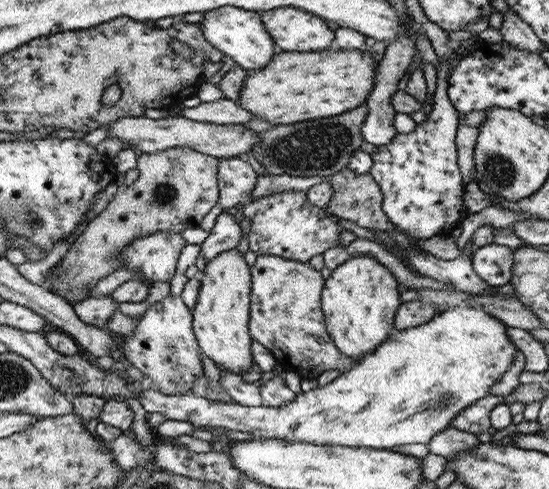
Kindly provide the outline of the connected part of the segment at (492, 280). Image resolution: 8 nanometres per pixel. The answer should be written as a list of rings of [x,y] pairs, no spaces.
[[[495,242],[480,247],[472,254],[472,268],[491,286],[505,285],[512,280],[514,250]]]

